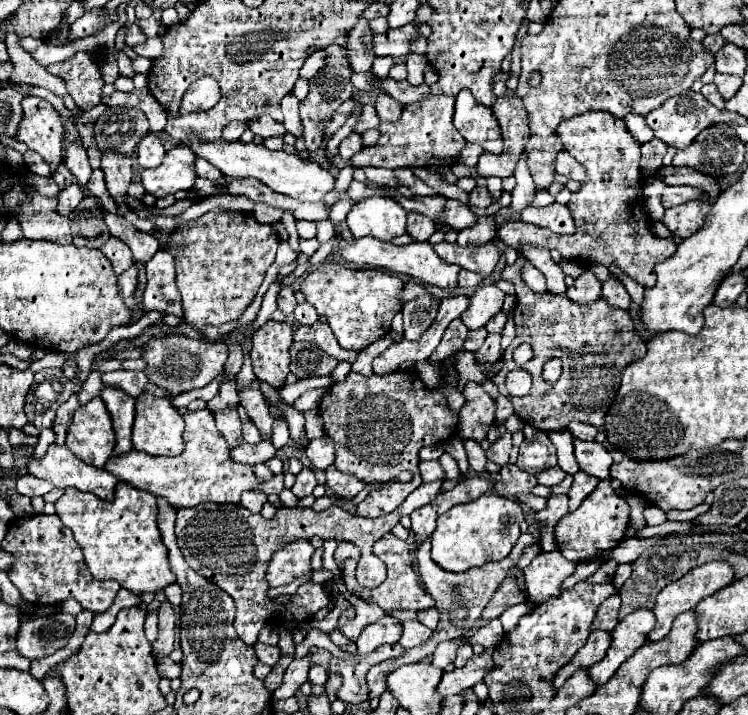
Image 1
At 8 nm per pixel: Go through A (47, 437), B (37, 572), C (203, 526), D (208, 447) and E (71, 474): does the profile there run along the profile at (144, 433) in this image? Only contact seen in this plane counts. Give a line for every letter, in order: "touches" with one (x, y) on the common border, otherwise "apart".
A: apart
B: apart
C: apart
D: touches (163, 455)
E: apart

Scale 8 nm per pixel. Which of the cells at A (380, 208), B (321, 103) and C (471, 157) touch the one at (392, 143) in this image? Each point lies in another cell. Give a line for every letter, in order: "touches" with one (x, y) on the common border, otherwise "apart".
A: apart
B: apart
C: touches (458, 153)

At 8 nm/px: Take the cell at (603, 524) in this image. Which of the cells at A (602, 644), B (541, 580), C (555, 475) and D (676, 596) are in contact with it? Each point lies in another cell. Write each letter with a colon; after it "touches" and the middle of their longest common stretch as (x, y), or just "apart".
A: apart
B: touches (565, 558)
C: apart
D: apart

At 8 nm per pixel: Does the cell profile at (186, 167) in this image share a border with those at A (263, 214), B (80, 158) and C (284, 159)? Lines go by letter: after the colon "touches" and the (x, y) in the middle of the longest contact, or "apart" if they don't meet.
A: apart
B: apart
C: touches (189, 147)

